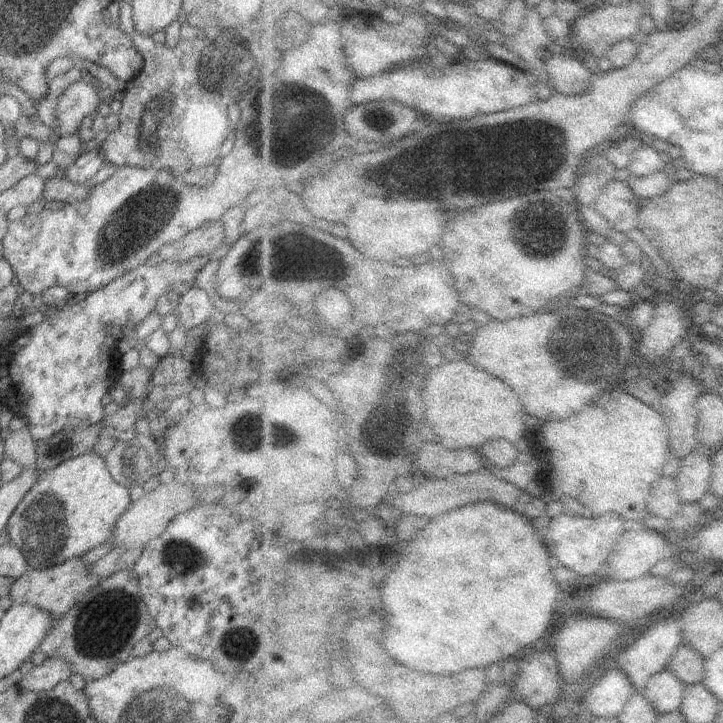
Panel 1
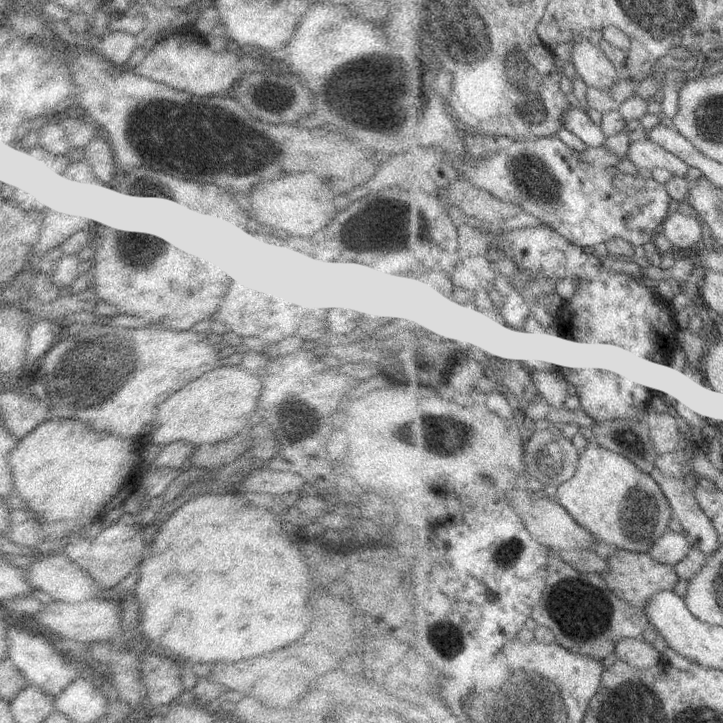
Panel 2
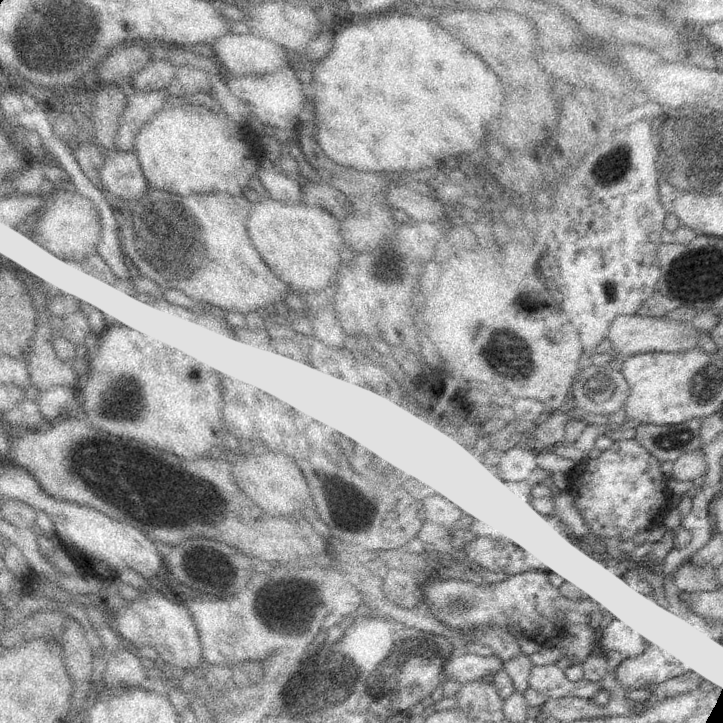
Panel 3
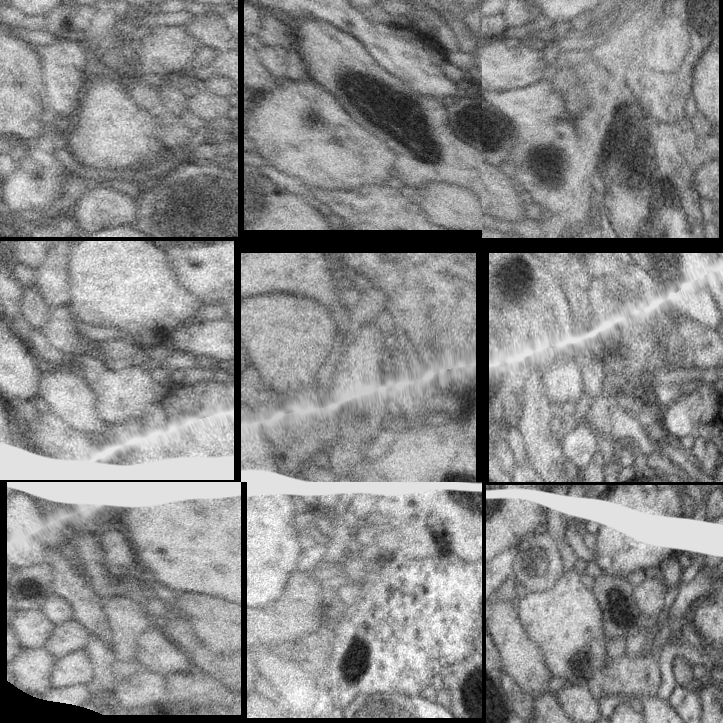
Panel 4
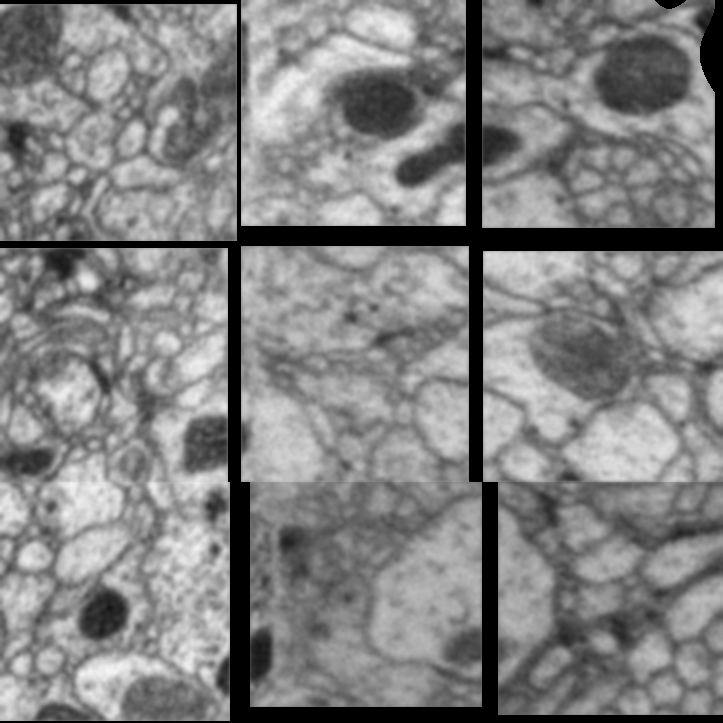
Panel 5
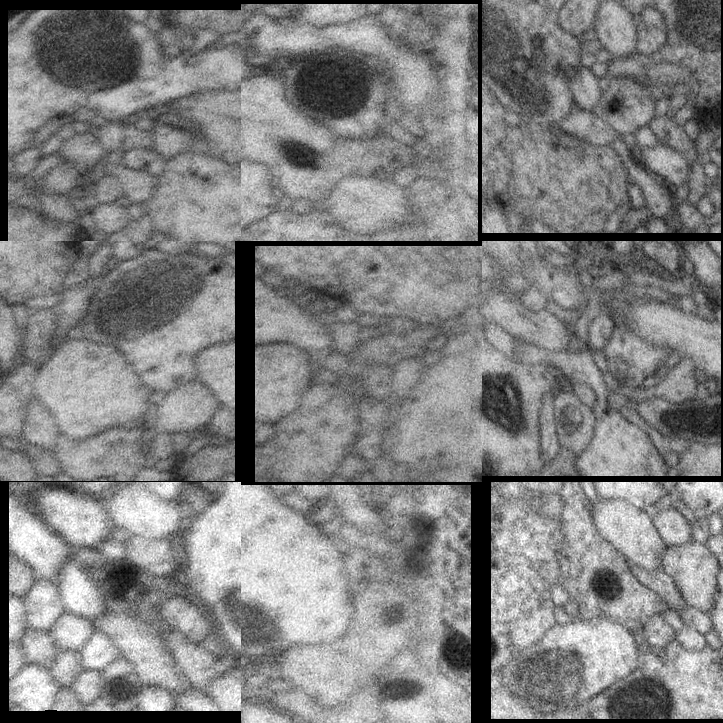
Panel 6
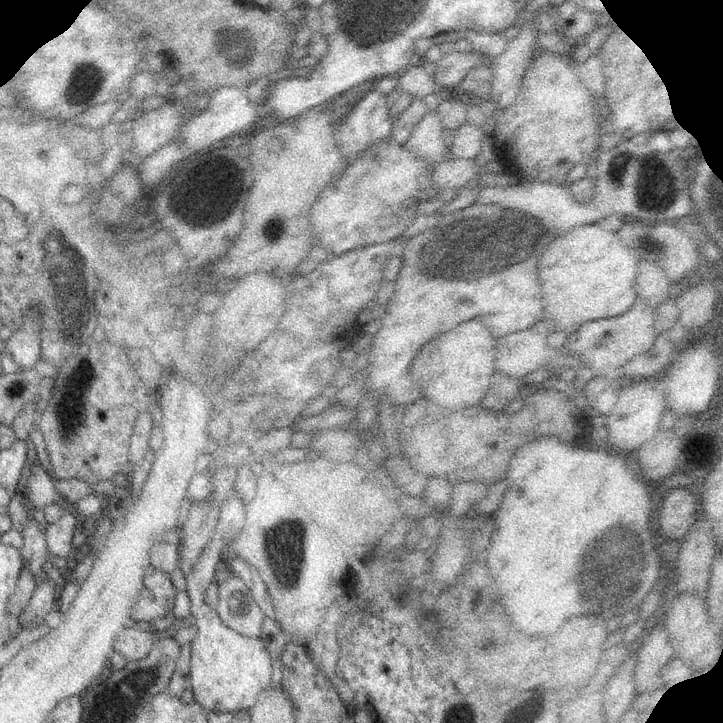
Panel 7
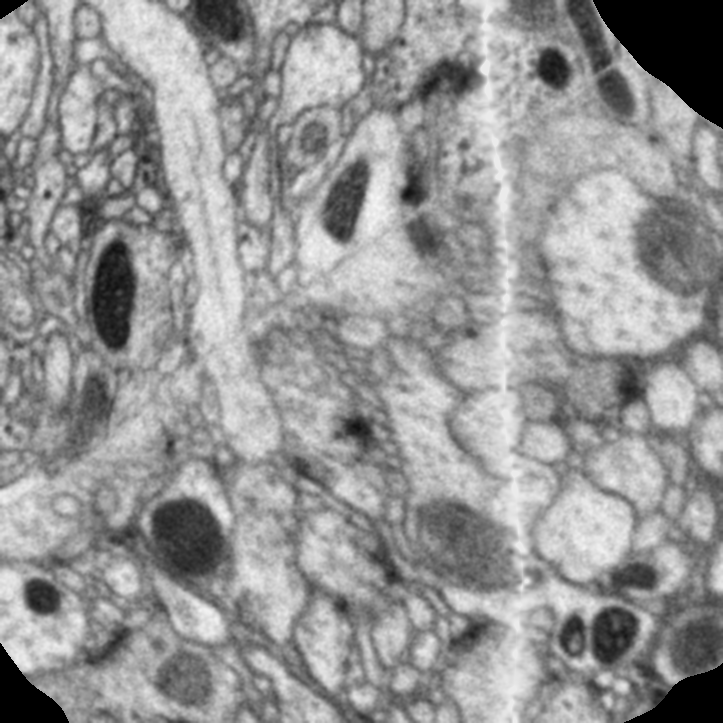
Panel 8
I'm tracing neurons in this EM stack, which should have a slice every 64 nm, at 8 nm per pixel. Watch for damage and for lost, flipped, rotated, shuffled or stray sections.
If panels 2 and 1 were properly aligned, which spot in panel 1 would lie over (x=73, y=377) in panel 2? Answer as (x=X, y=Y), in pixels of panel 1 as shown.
(x=605, y=353)

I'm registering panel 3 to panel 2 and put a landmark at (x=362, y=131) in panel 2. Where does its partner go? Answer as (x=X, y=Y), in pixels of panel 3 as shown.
(x=300, y=573)

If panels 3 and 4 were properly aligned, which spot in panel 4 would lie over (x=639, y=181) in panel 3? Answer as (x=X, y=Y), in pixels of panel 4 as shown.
(x=383, y=674)

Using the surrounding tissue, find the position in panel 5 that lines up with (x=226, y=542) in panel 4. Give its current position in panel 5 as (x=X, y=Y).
(x=454, y=599)

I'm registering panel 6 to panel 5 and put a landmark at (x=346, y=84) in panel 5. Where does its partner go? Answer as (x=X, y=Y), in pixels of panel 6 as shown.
(x=368, y=66)

